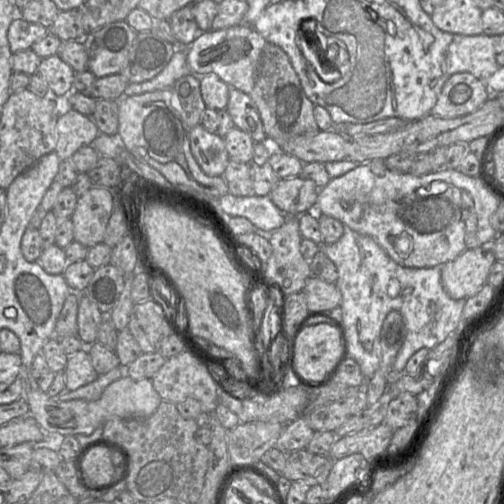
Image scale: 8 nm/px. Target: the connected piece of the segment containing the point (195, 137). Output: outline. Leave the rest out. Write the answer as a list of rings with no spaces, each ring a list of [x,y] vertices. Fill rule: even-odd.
[[[202,124],[189,131],[191,152],[208,176],[221,176],[230,161],[224,137],[207,131]]]

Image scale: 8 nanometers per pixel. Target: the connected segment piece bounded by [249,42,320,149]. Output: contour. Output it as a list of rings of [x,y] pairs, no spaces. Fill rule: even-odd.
[[[267,42],[257,66],[253,90],[249,94],[255,103],[265,134],[276,149],[290,138],[315,134],[320,129],[314,117],[314,104],[305,94],[300,79],[284,50]]]

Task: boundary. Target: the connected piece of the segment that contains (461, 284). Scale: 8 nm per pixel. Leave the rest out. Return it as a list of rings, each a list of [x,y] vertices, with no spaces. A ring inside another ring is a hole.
[[[490,245],[468,249],[441,268],[441,282],[450,298],[468,299],[487,282],[491,266],[496,262]]]

